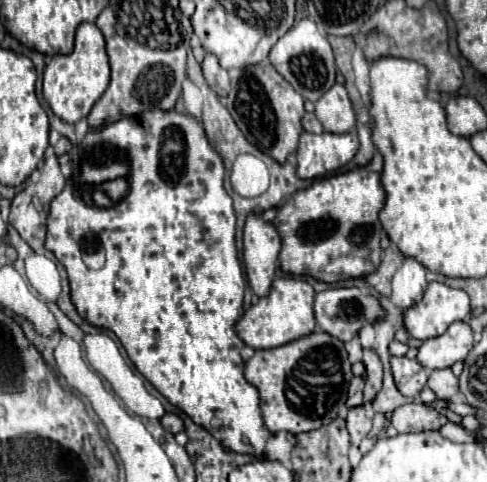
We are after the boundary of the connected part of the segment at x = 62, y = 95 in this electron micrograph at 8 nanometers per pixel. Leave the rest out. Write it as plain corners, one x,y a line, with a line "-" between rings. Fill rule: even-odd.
81,23
75,35
75,49
69,55
53,55
43,75
43,97
51,111
65,123
77,123
85,119
93,103
105,93
109,85
109,57
105,51
105,39
95,23

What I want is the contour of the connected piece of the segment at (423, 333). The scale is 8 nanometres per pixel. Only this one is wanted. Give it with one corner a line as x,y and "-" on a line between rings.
433,281
423,291
421,301
403,313
403,323
411,337
425,341
445,333
451,323
469,319
469,315
471,307
465,291

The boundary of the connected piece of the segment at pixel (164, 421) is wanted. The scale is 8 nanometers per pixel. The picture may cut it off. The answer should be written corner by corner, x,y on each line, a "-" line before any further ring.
165,413
163,417
161,417
161,425
169,431
169,433
179,433
179,431
183,431
183,421
179,419
179,415
175,415
175,413

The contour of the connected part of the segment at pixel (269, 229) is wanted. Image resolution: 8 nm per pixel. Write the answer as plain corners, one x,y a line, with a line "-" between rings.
249,213
247,221
245,221
245,229
243,229
243,263
245,263
249,285
259,297
269,293
269,287
271,287
275,269
277,269
279,249
281,249
281,237
279,237
275,225
263,221
263,217
257,213

